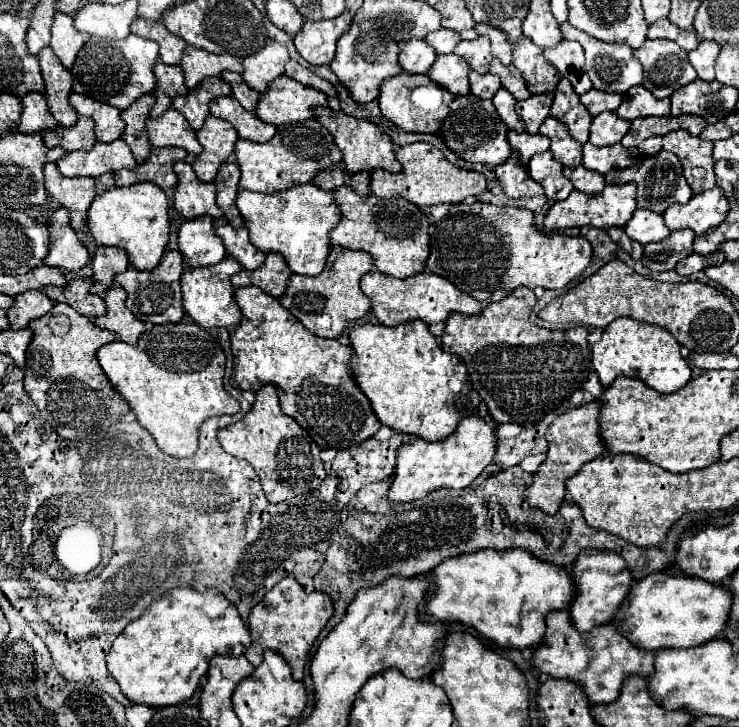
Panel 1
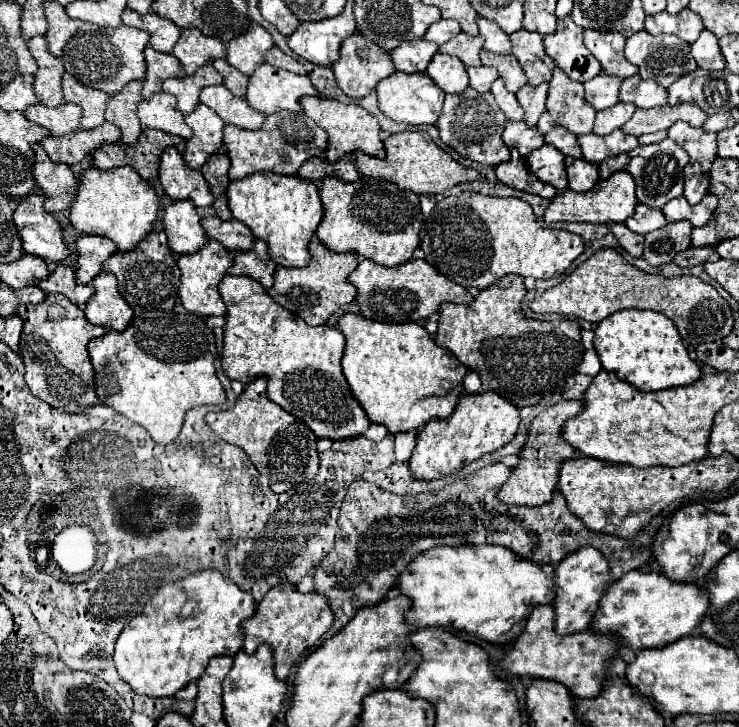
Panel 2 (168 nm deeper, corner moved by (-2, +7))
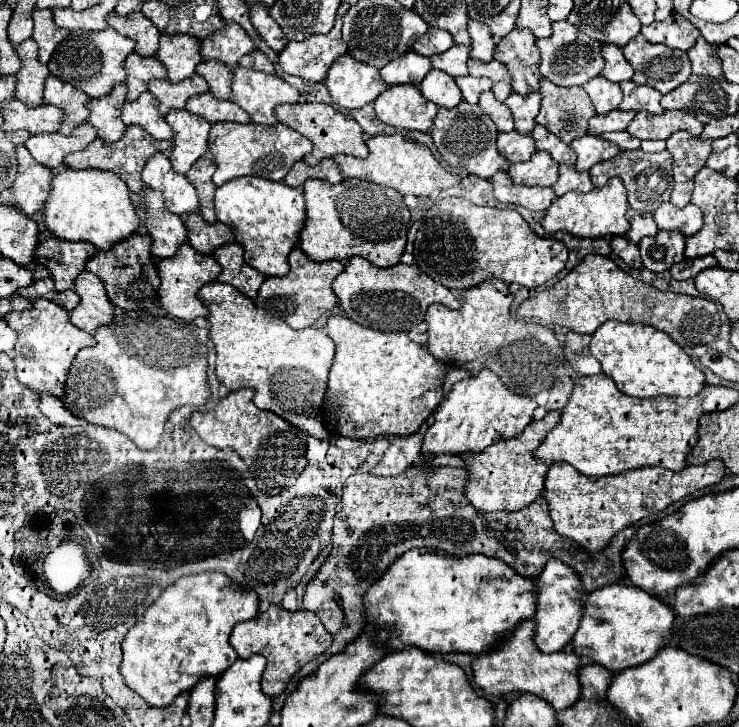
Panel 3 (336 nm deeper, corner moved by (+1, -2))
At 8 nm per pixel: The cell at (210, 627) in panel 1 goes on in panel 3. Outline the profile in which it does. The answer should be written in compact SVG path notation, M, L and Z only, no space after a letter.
M221 571L181 577L163 589L159 599L129 629L123 641L121 675L149 705L165 707L177 695L191 691L201 677L219 677L237 661L237 653L229 645L231 629L239 621L255 619L257 613L257 593L241 589Z

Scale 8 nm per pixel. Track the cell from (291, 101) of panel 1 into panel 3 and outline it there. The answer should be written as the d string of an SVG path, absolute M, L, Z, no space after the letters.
M233 69L233 101L245 109L253 123L275 125L273 109L281 103L297 103L299 91L277 75L255 69Z

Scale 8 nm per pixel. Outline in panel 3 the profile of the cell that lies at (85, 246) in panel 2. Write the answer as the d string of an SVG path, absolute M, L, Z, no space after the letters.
M47 237L37 243L35 261L49 269L55 289L65 291L71 289L77 275L85 271L87 259L97 249L85 241L65 241L57 237Z

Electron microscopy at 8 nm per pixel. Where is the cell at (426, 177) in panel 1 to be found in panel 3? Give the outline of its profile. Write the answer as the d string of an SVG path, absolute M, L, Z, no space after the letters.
M375 135L375 137L369 137L365 143L369 149L369 155L365 159L357 159L351 155L333 155L333 161L339 165L339 169L343 171L345 177L359 177L359 179L383 185L383 187L397 189L403 195L411 193L417 197L437 193L437 191L453 187L461 181L461 177L455 173L449 173L431 155L429 147L423 143L409 141L401 135Z

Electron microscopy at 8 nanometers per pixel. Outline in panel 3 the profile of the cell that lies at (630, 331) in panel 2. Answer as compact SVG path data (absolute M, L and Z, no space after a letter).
M605 321L593 333L589 351L601 363L601 371L615 381L621 393L629 397L693 397L705 387L705 375L693 365L691 357L667 333L649 325Z

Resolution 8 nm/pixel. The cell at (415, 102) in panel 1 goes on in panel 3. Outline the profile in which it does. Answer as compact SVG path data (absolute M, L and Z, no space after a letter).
M397 85L387 87L387 91L375 99L375 113L377 119L387 125L427 133L437 113L437 105L429 105L417 87Z

